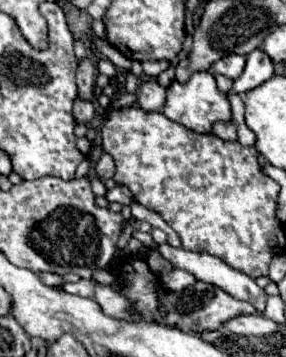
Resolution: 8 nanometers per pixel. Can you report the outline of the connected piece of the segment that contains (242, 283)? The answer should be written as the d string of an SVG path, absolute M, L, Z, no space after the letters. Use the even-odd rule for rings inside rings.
M167 242L157 244L155 250L167 262L171 262L173 268L187 270L197 280L213 284L213 286L225 290L227 294L235 296L237 300L251 302L261 312L265 310L265 296L267 294L255 284L255 280L241 274L239 270L231 270L231 266L227 266L217 256L203 254L203 252L191 252L191 250L185 250L185 248L173 248Z

